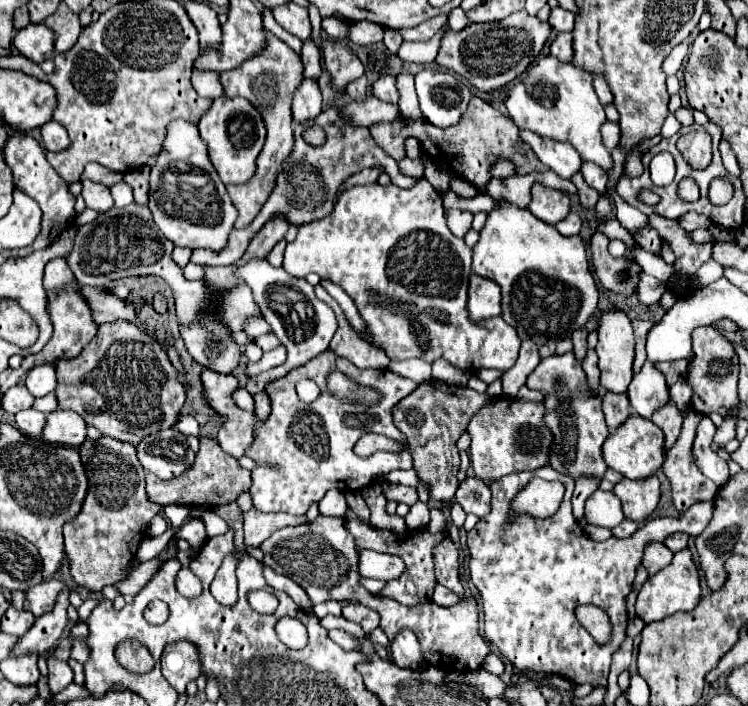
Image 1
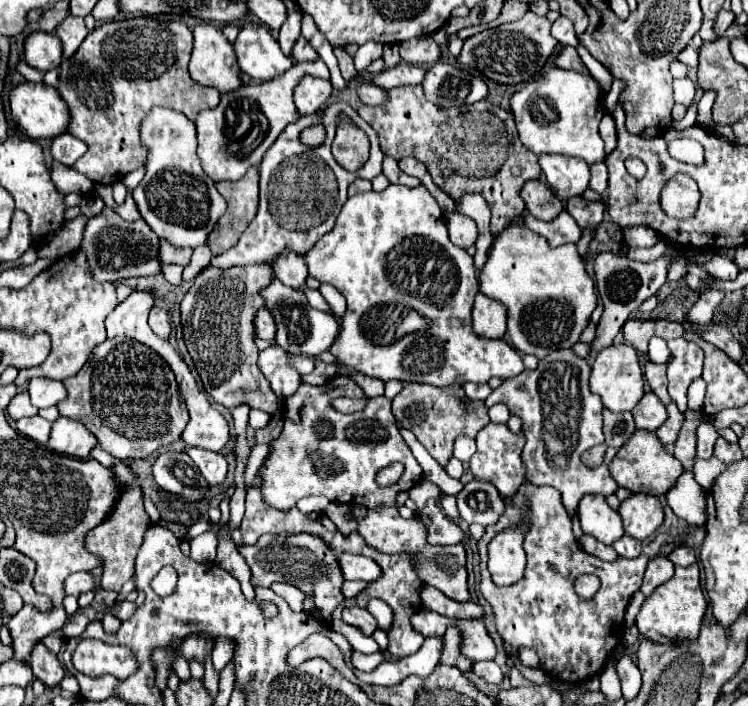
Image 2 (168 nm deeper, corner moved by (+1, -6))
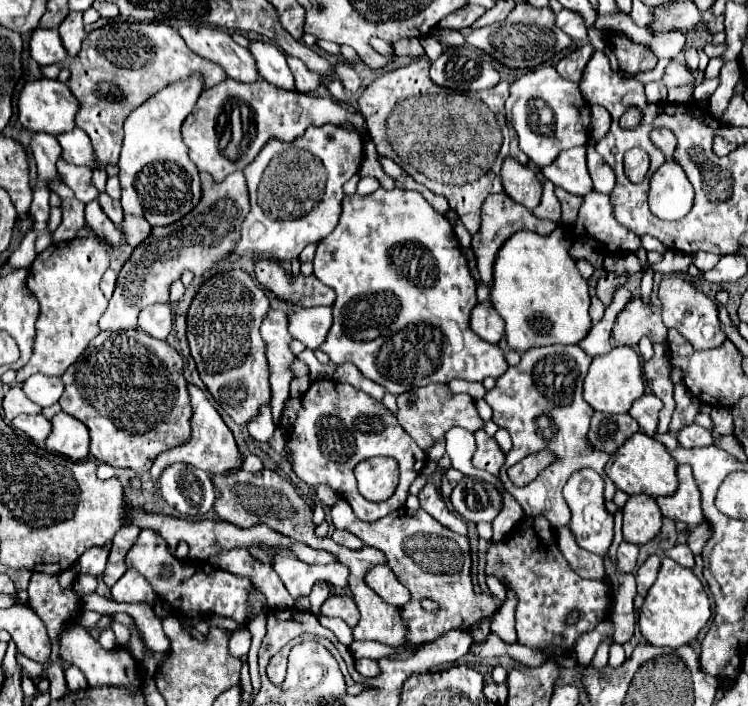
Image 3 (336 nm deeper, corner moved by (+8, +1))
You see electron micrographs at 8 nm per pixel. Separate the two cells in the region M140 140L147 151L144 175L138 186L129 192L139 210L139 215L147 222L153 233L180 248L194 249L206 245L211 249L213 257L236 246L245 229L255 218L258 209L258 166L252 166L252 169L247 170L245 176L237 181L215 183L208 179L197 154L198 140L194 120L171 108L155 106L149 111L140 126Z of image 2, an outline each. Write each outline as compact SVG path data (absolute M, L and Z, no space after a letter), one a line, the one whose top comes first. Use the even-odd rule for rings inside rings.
M155 106L142 120L140 140L147 151L144 175L138 186L129 191L139 210L139 215L147 222L153 233L173 246L194 249L205 245L210 230L213 230L226 211L226 201L215 188L215 182L208 179L202 168L197 154L198 140L194 120L190 120L182 112L171 110L171 108Z
M252 166L252 169L247 170L245 176L240 180L216 182L215 188L226 201L226 211L219 218L213 230L210 230L210 234L205 241L205 245L211 249L213 257L219 256L219 254L225 253L226 250L236 246L245 229L255 218L259 204L258 166Z

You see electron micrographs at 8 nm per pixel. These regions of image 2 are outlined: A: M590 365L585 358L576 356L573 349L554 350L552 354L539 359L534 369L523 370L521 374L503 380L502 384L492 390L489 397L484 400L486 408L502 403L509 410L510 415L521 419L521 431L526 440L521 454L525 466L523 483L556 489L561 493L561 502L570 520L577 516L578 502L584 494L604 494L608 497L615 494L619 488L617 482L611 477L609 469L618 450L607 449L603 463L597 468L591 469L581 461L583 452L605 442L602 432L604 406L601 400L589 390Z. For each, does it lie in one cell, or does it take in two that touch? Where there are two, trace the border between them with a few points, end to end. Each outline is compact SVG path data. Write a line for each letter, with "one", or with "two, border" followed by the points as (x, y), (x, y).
A: one

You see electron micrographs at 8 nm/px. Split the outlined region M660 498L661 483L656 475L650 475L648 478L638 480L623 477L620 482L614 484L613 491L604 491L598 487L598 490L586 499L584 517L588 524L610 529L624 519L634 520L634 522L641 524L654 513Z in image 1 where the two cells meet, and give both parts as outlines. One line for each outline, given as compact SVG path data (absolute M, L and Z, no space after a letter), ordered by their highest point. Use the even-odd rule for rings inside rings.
M656 475L638 480L623 477L614 484L613 491L620 500L625 519L641 524L651 517L658 506L661 483Z
M599 487L586 499L584 517L588 524L610 529L625 519L622 505L614 491L604 491Z

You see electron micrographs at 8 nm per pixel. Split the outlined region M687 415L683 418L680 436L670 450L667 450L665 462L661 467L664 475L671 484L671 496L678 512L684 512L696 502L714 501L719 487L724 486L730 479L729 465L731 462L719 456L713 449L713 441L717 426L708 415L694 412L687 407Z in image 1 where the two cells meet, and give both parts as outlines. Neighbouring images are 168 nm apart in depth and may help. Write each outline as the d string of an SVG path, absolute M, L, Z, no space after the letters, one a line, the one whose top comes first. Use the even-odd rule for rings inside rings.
M687 407L687 415L683 418L683 426L681 427L680 436L676 443L673 444L670 450L667 450L665 455L665 462L661 467L664 475L671 484L671 496L674 506L678 512L684 512L696 504L696 502L714 501L719 486L702 475L698 470L691 455L691 445L694 443L694 437L697 430L698 423L703 415L699 412L694 412L694 409Z
M703 415L697 426L694 443L691 445L691 455L702 475L722 487L730 479L731 462L720 457L718 451L713 449L712 443L716 432L717 426L714 422L708 415Z

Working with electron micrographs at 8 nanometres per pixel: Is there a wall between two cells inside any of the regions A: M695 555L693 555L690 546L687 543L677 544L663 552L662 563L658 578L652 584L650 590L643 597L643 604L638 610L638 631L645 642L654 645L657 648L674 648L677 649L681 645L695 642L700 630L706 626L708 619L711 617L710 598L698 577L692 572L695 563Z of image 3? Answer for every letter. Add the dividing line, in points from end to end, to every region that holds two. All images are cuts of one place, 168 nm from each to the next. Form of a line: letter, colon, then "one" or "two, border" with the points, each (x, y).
A: two, border (663, 556), (668, 556), (676, 562), (691, 568)

